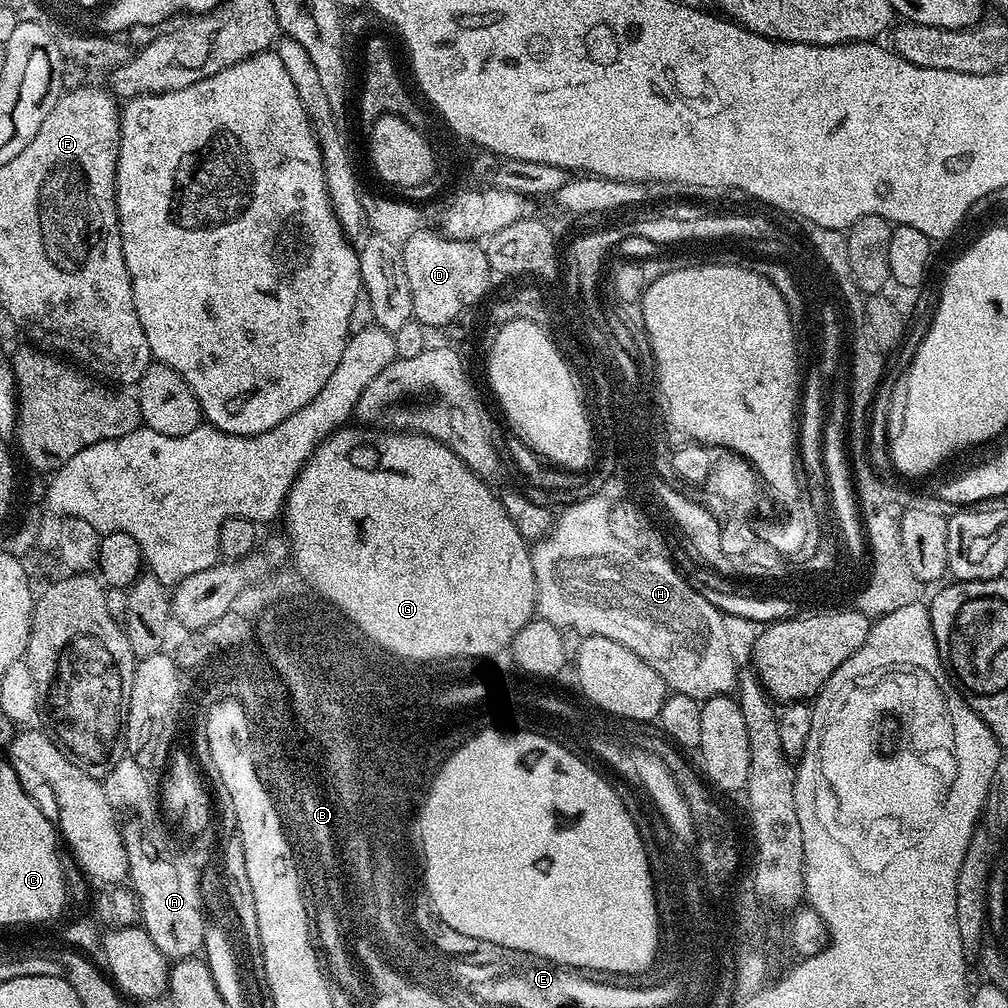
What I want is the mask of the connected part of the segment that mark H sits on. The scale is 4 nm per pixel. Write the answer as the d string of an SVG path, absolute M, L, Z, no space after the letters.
M580 498L573 499L569 508L555 517L550 533L531 545L536 610L542 612L542 618L559 629L610 638L626 646L626 650L645 660L672 692L686 694L701 702L711 696L735 693L738 660L725 643L724 628L716 615L716 607L706 602L691 583L687 584L676 573L675 563L640 560L640 556L632 556L620 540L612 540L612 532L608 532L608 516L604 516L604 504L600 504L600 512L580 512L580 508L584 508L584 503Z

